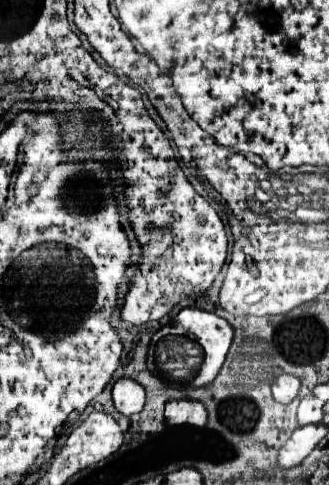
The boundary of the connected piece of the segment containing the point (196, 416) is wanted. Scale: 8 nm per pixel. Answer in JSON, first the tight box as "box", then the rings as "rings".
{"box":[165,399,207,427],"rings":[[[179,399],[169,401],[165,405],[165,419],[167,425],[193,425],[193,427],[205,427],[207,423],[207,409],[201,401],[193,399]]]}

